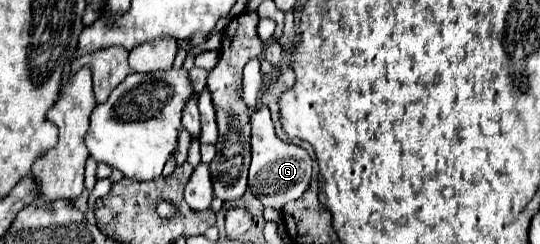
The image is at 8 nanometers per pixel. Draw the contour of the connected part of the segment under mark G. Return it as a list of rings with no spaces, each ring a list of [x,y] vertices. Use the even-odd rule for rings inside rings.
[[[260,107],[250,117],[252,125],[252,163],[248,175],[248,191],[252,191],[264,207],[282,209],[288,201],[296,201],[308,189],[310,173],[312,173],[312,159],[306,149],[292,147],[280,141],[274,133],[274,123],[270,119],[270,111]]]

